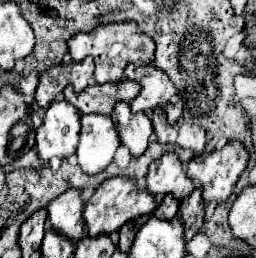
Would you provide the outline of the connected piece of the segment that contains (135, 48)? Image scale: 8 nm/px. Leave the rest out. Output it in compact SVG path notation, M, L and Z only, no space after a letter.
M121 21L121 23L107 23L99 25L89 33L75 33L69 39L69 53L73 61L83 59L85 55L93 55L95 59L95 79L97 83L115 83L123 77L123 71L129 63L135 65L147 65L153 59L155 53L155 41L147 37L135 21Z

